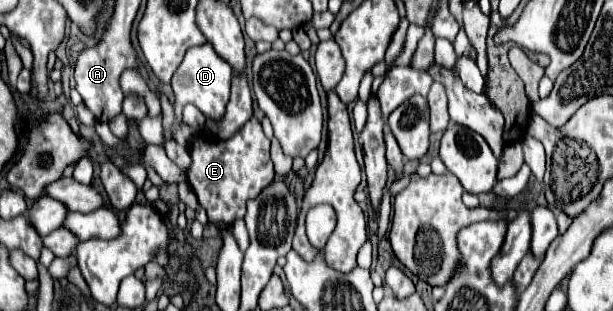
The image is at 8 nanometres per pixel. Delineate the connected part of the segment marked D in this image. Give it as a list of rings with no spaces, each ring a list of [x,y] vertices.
[[[209,44],[193,46],[193,48],[189,48],[185,52],[185,58],[183,58],[181,66],[173,74],[171,86],[173,86],[173,94],[175,94],[173,108],[175,108],[177,114],[181,114],[185,104],[195,104],[207,118],[219,120],[223,116],[223,112],[225,112],[227,102],[229,102],[231,66],[219,54],[215,54],[213,46],[209,46]]]

